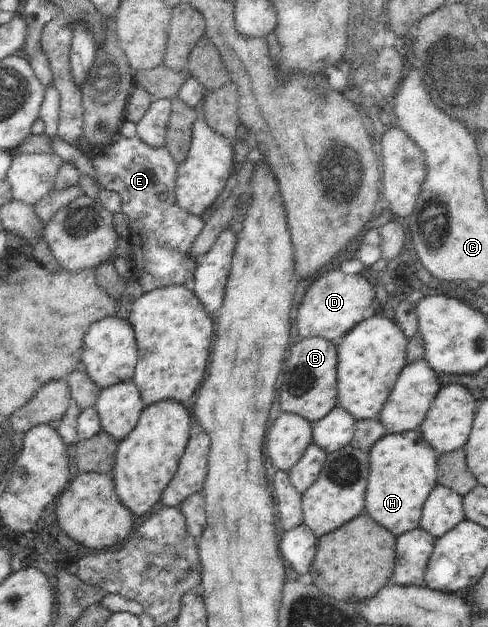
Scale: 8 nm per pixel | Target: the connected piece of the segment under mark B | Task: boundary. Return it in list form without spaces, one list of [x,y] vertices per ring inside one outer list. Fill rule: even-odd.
[[[307,337],[291,348],[283,364],[281,412],[293,413],[315,424],[338,404],[337,400],[337,343],[323,337]]]

